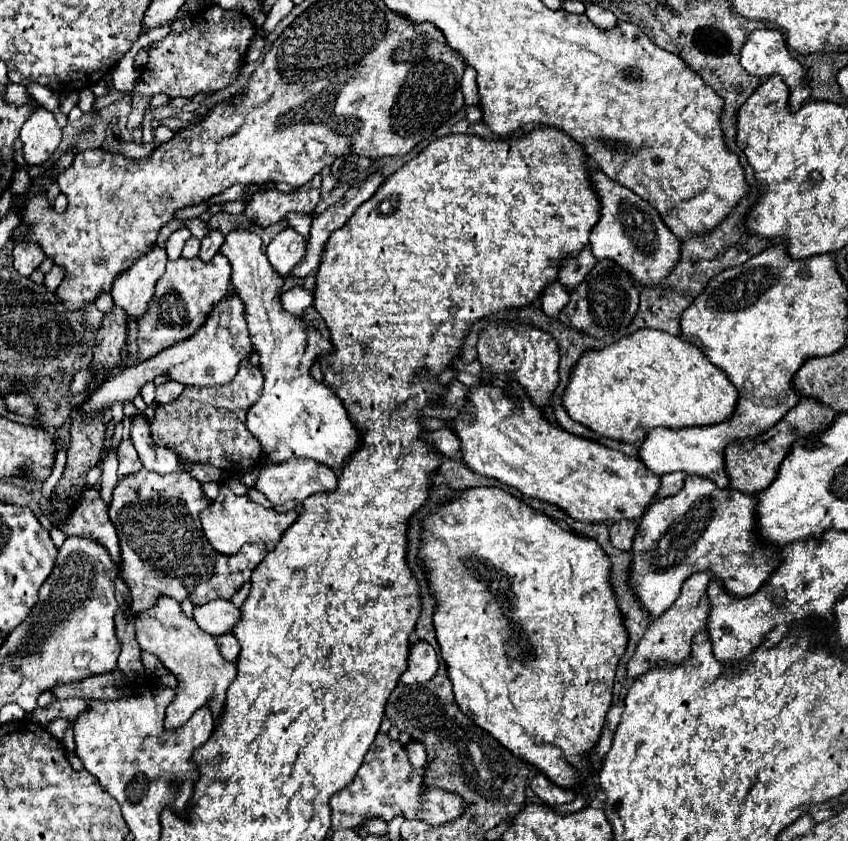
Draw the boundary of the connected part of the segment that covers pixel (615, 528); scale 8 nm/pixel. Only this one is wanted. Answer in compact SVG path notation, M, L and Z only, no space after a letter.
M616 521L616 523L612 523L610 525L610 541L612 541L612 545L616 549L630 551L636 527L638 527L636 521Z

